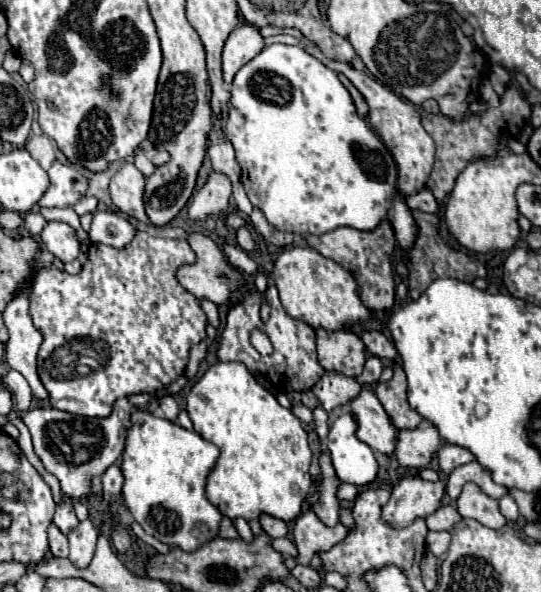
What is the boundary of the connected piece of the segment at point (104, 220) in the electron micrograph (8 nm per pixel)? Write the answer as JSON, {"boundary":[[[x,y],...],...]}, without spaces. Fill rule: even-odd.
{"boundary":[[[111,210],[95,212],[91,230],[89,230],[91,242],[101,242],[107,246],[123,248],[133,240],[133,236],[135,236],[135,228],[127,222],[125,216],[111,212]]]}

